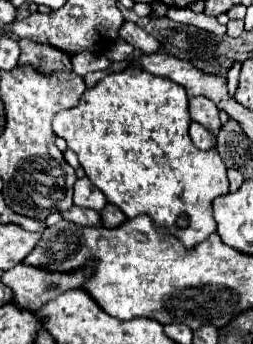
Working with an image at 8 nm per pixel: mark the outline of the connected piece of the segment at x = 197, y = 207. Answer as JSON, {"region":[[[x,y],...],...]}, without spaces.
{"region":[[[128,67],[126,71],[106,75],[96,87],[88,89],[78,107],[58,113],[52,131],[78,155],[86,177],[106,195],[108,203],[116,205],[128,219],[140,213],[148,215],[154,225],[166,227],[186,249],[194,249],[194,245],[202,243],[216,231],[212,201],[228,193],[228,179],[226,167],[216,151],[198,151],[192,145],[188,135],[190,123],[186,89],[174,85],[174,81]]]}

